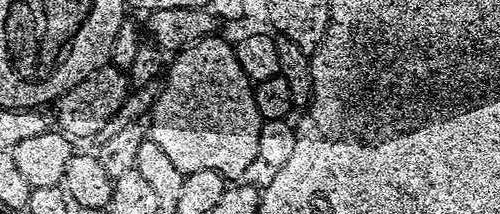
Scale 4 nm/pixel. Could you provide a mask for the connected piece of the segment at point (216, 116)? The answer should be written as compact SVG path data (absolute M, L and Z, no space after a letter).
M212 34L207 36L204 40L198 40L197 43L191 44L184 48L182 52L174 57L175 60L170 61L169 67L165 72L165 81L167 85L158 89L158 96L155 104L152 106L149 113L149 138L153 142L157 142L157 146L161 146L161 151L169 157L173 162L173 166L177 166L177 170L181 170L184 174L189 172L196 172L197 170L217 170L217 174L221 174L224 178L232 178L231 176L239 176L235 178L243 178L251 167L256 167L259 155L257 154L257 138L261 134L261 126L263 121L259 118L259 111L257 110L257 102L255 101L255 89L250 78L245 74L245 70L241 70L241 66L237 63L237 54L233 47L232 41L229 39L222 40L219 34Z

